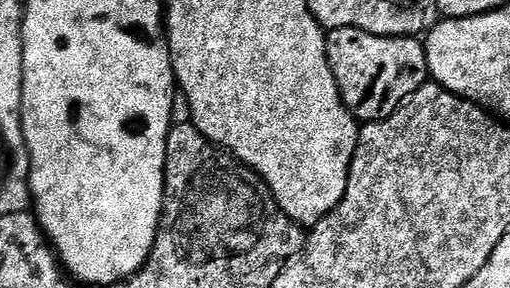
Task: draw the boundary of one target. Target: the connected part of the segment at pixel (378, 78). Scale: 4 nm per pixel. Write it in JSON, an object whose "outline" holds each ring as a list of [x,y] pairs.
{"outline":[[[338,28],[326,34],[326,56],[338,84],[338,92],[357,123],[389,118],[408,97],[429,81],[428,57],[419,37],[391,38],[358,28]]]}

